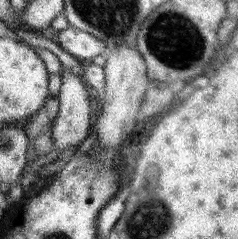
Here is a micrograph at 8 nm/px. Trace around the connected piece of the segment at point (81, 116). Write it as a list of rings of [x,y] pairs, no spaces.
[[[64,71],[56,96],[59,111],[51,128],[53,148],[58,152],[81,144],[91,134],[92,109],[89,107],[91,96],[88,94],[84,78]]]

